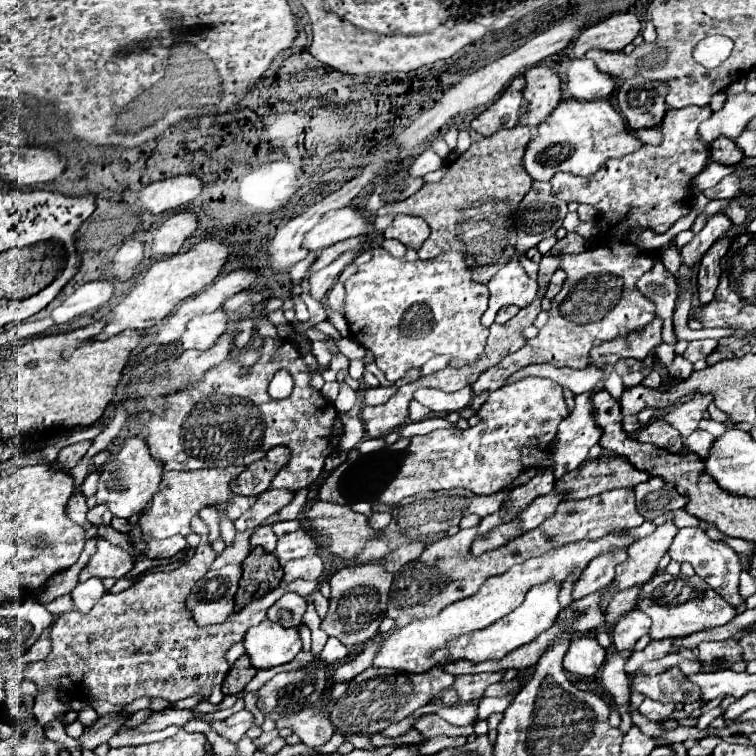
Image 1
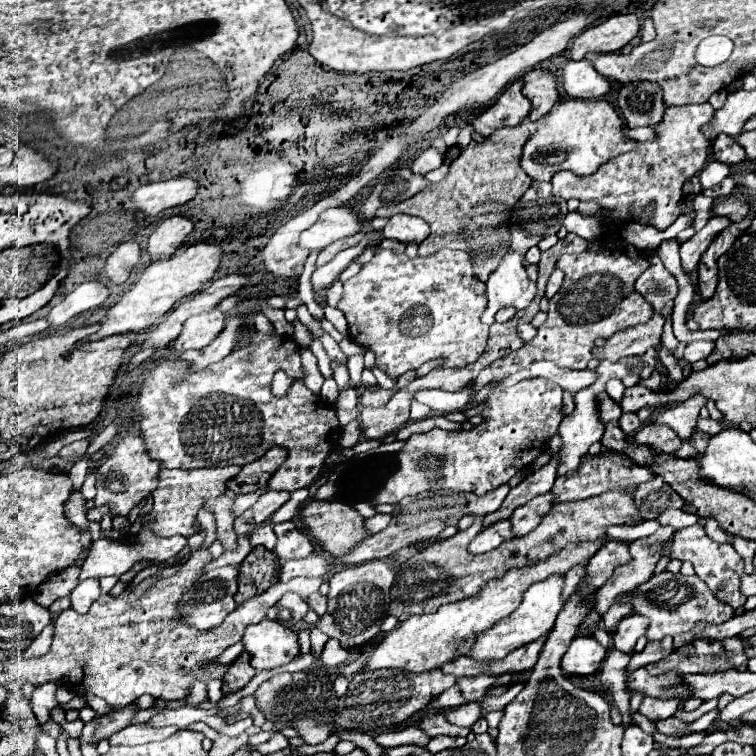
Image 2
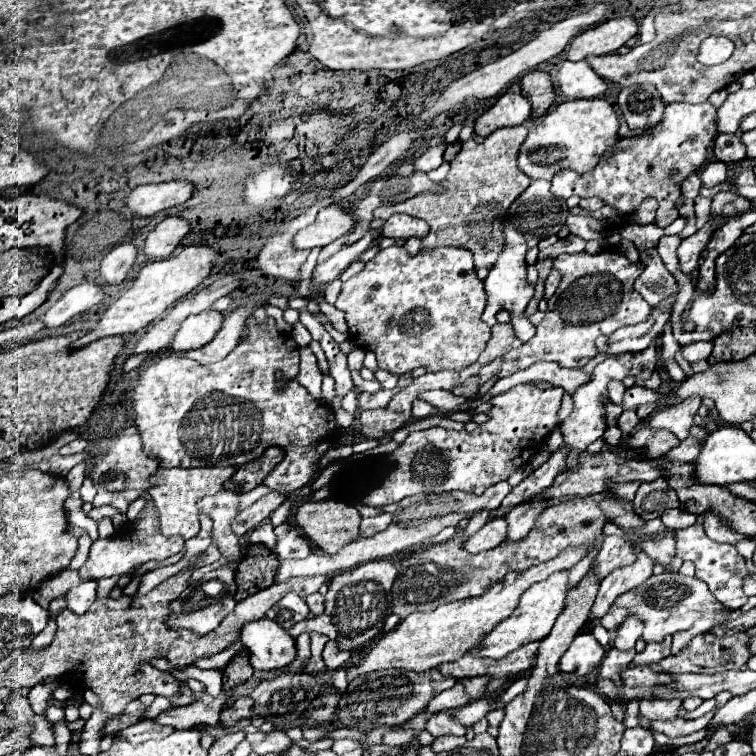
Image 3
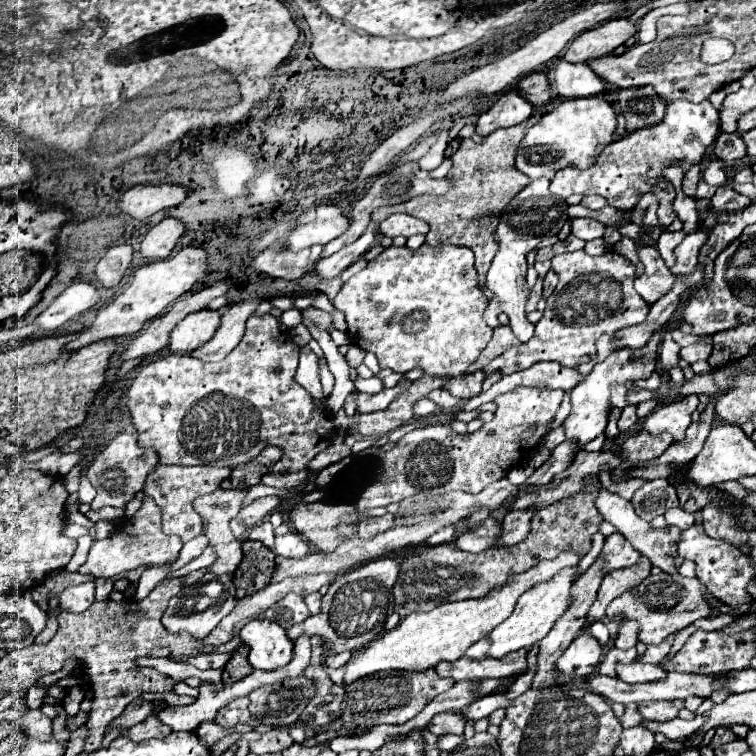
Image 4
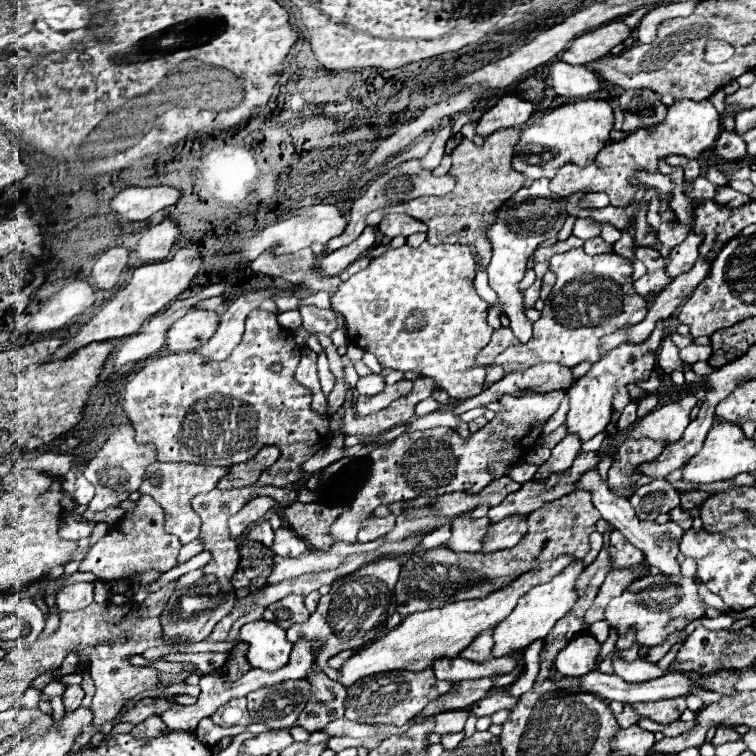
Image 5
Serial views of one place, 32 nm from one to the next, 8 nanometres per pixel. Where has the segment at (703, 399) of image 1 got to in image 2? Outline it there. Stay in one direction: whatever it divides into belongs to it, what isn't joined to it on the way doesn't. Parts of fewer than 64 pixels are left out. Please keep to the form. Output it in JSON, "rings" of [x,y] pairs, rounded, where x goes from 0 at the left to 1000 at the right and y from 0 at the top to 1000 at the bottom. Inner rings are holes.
{"rings":[[[921,521],[913,529],[873,545],[868,550],[868,561],[881,561],[889,569],[894,569],[902,582],[910,582],[913,574],[921,569],[921,558],[926,553],[926,542],[934,537],[934,532],[937,532],[937,526]]]}

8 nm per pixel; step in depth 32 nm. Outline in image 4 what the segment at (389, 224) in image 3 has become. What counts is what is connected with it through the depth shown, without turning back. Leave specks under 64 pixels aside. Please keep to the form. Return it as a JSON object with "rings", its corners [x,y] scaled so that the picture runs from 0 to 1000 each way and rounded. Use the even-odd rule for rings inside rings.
{"rings":[[[519,283],[503,296],[503,307],[516,315],[524,315],[524,312],[542,315],[545,310],[566,310],[566,296],[540,283]]]}

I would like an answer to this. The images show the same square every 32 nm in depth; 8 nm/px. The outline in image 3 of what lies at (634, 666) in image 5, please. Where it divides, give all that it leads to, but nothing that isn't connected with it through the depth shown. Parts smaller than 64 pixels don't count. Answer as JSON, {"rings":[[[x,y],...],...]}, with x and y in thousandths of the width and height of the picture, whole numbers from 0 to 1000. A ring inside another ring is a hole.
{"rings":[[[857,881],[828,884],[823,889],[823,897],[825,897],[825,905],[831,907],[870,907],[870,905],[884,905],[889,899],[886,892],[862,889]]]}

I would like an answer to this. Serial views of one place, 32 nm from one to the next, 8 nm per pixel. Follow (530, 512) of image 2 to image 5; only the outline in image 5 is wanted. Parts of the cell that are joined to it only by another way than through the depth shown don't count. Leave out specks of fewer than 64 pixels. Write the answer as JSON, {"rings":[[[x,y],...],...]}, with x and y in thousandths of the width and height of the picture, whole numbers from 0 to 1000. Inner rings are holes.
{"rings":[[[677,680],[667,685],[664,690],[656,690],[648,701],[646,709],[640,712],[640,725],[638,730],[653,730],[653,728],[667,728],[683,722],[698,704],[698,683],[690,680]]]}

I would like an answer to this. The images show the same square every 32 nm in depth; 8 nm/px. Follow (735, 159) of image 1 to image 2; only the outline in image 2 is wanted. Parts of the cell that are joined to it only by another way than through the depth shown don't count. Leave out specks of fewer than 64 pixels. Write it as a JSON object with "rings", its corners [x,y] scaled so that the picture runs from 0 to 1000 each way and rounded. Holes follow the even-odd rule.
{"rings":[[[952,177],[944,188],[942,188],[942,204],[944,212],[955,214],[955,217],[976,217],[987,209],[984,196],[974,188],[974,183]]]}

